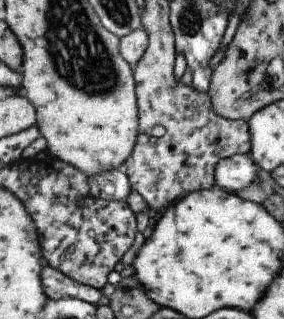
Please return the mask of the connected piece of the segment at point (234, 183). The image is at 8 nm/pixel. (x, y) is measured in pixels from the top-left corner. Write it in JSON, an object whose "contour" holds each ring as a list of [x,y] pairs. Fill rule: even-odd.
{"contour":[[[235,154],[216,163],[213,182],[228,192],[240,190],[256,178],[255,169],[256,164],[248,154]]]}

